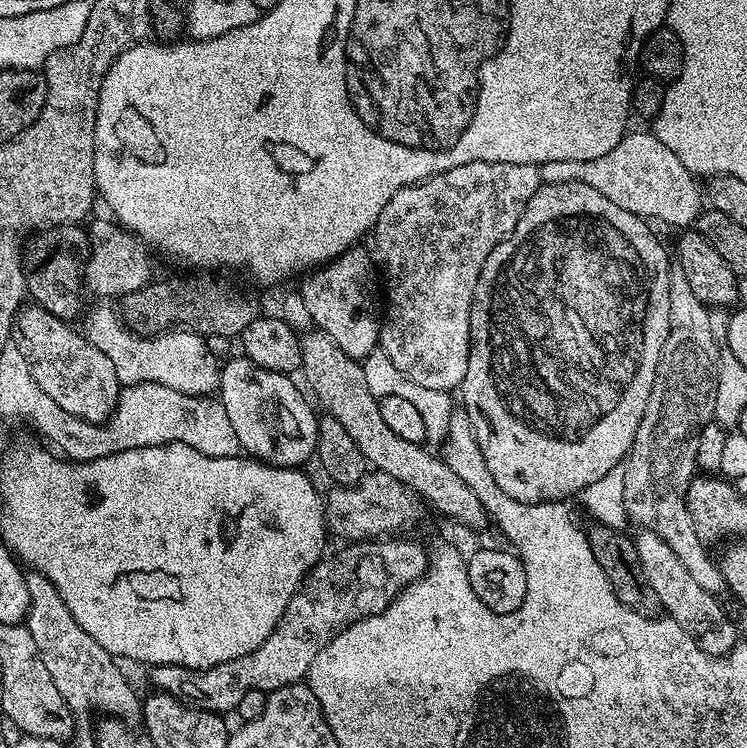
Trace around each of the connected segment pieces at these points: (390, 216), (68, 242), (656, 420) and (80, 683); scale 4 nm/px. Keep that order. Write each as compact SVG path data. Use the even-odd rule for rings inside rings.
M479 160L437 172L418 184L409 184L386 202L366 240L368 253L382 277L383 295L384 292L388 295L388 305L382 308L379 347L410 382L446 393L459 389L466 374L470 310L482 266L490 250L518 226L518 218L522 218L530 198L534 198L541 186L540 169L535 164Z
M58 224L54 228L43 229L35 239L27 245L24 253L24 287L27 295L31 299L33 296L36 299L33 301L52 316L57 316L65 322L75 321L75 316L80 312L79 292L82 292L84 264L88 261L90 247L87 231L80 224Z
M676 266L669 271L670 278L670 330L666 338L666 346L662 346L662 354L658 362L658 370L654 378L654 386L650 390L650 402L646 406L646 414L638 426L638 434L632 443L632 450L626 457L627 468L625 470L625 510L629 521L641 529L653 532L678 554L682 566L690 570L690 575L702 590L713 594L725 591L724 576L720 573L720 567L709 549L698 538L694 530L694 522L690 522L688 513L688 487L697 475L696 455L698 454L698 438L702 430L713 423L716 415L716 401L712 399L712 360L708 360L708 336L704 336L704 344L696 344L692 336L692 324L688 328L680 328L680 308L688 308L688 320L696 316L696 308L702 307L701 301L696 304L698 298L694 298L694 290L690 290L690 282L686 282L686 274Z
M29 571L24 581L31 604L28 607L26 627L38 647L39 656L53 679L58 694L62 695L73 715L80 716L89 710L96 710L110 718L139 719L142 714L142 700L116 666L114 656L101 645L70 614L57 588L40 572Z

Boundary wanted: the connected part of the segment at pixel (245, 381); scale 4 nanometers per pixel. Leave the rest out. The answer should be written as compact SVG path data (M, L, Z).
M239 358L240 360L232 360L228 365L223 365L220 368L220 387L218 389L218 399L223 404L226 410L226 415L230 417L230 426L234 426L234 434L238 434L238 442L241 449L249 457L255 458L266 464L273 464L276 468L300 468L308 459L313 459L316 450L316 441L318 438L318 416L317 413L312 413L312 408L306 401L300 397L300 392L291 384L289 377L283 372L267 372L262 370L257 364L250 363L246 358Z

